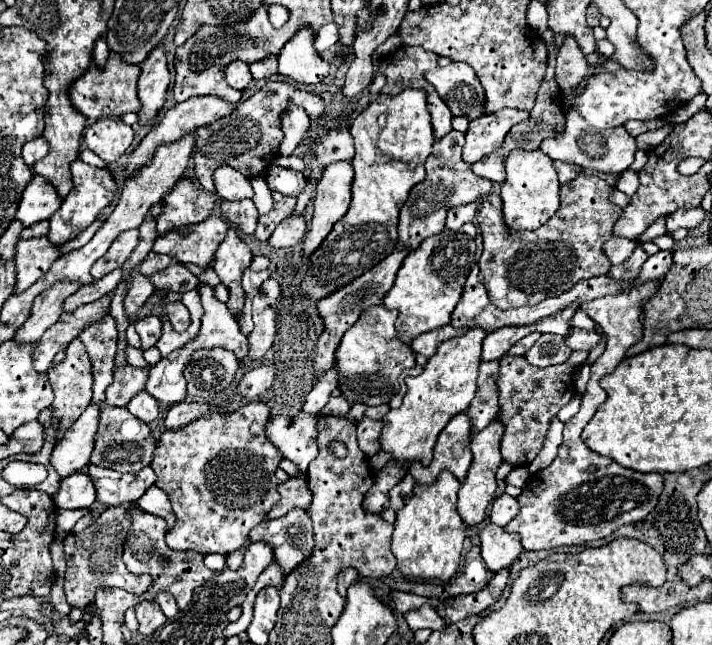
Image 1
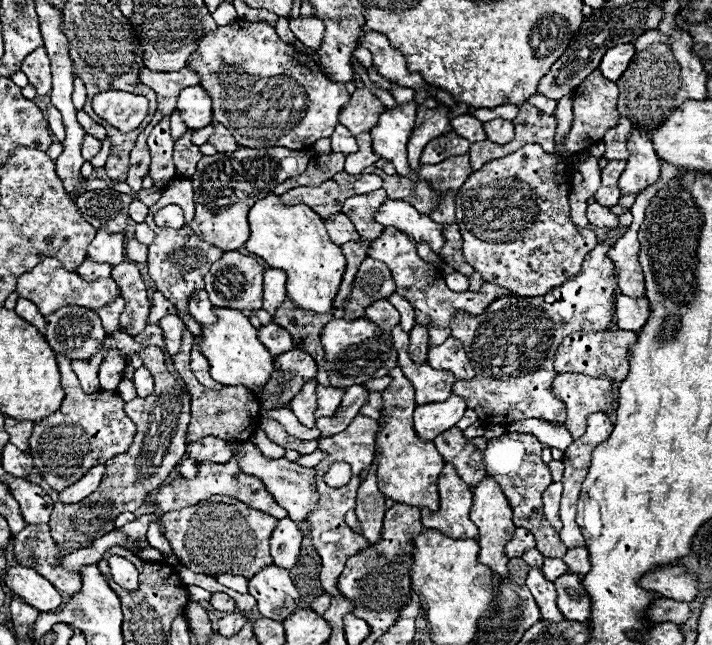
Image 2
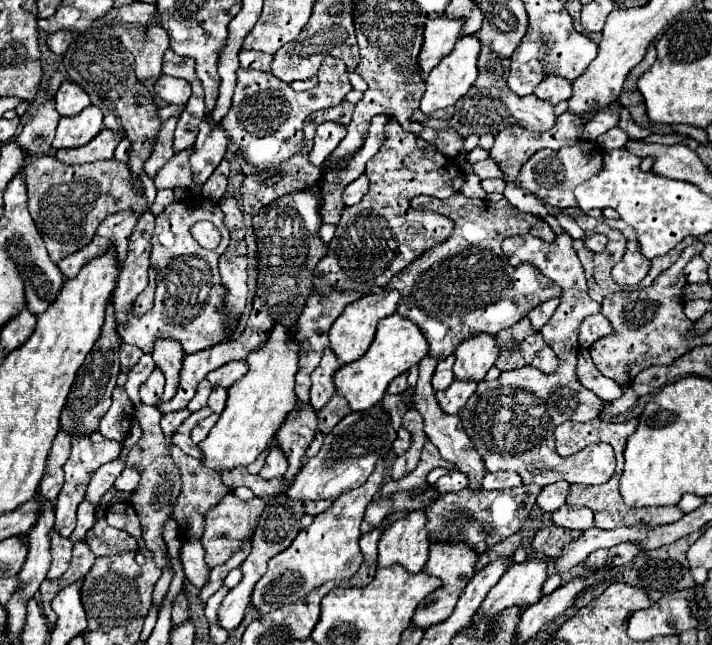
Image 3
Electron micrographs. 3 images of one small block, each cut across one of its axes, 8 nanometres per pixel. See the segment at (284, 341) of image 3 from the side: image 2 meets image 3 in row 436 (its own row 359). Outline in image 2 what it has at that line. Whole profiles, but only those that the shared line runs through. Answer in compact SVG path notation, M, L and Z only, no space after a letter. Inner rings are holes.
M214 306L212 310L216 314L216 322L202 326L202 338L198 344L198 350L208 360L210 376L224 386L246 386L260 398L262 386L266 384L268 376L274 372L272 354L264 348L264 344L258 342L258 330L248 322L248 316L232 308Z

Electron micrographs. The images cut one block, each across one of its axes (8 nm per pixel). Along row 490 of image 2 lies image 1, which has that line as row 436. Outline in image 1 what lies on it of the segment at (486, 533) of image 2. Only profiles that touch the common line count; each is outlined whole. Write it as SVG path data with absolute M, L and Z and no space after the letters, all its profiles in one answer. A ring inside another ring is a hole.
M494 418L492 424L480 432L476 432L472 436L472 464L470 464L470 470L468 470L468 476L466 480L462 482L460 486L460 492L458 492L458 514L462 516L462 520L466 524L478 524L484 520L486 516L486 508L490 504L490 500L494 500L494 490L496 490L496 468L502 464L502 456L500 456L500 440L502 440L502 434L504 434L504 424L500 422L500 418Z

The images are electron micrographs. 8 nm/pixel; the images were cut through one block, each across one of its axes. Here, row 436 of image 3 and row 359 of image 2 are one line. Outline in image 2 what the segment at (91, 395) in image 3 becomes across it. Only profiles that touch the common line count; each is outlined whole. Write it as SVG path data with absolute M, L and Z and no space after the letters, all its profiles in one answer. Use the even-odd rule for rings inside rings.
M76 306L70 312L54 312L46 316L46 340L54 352L64 352L72 360L96 354L106 338L96 312Z

